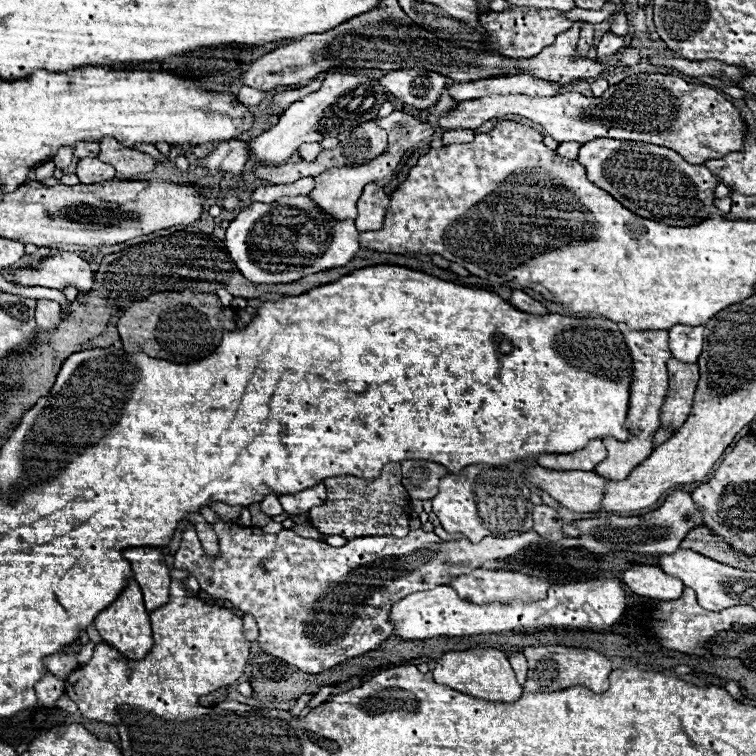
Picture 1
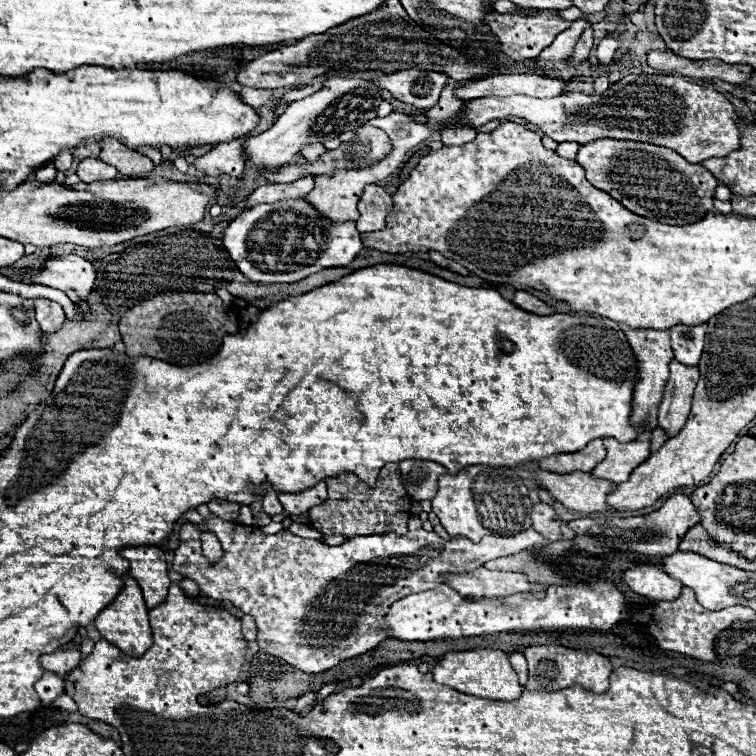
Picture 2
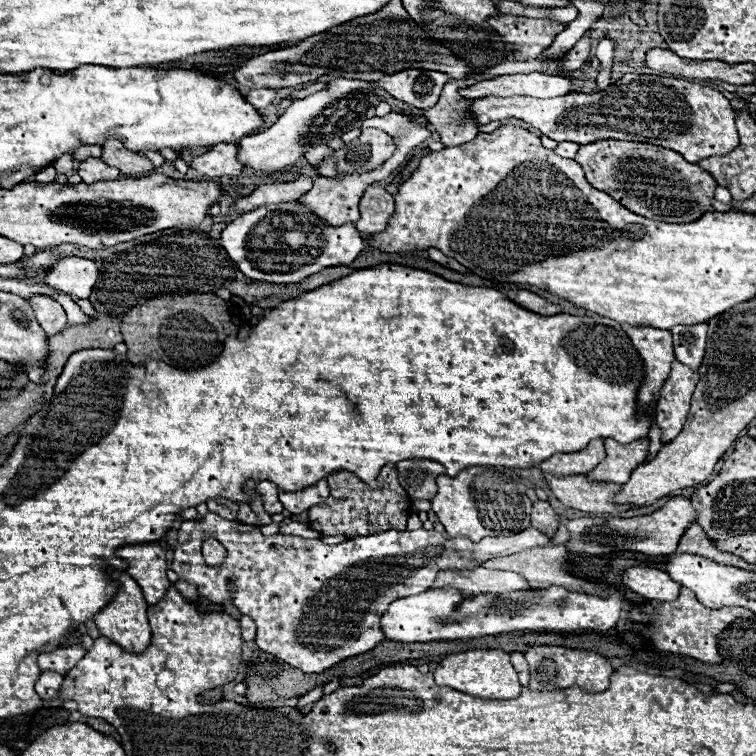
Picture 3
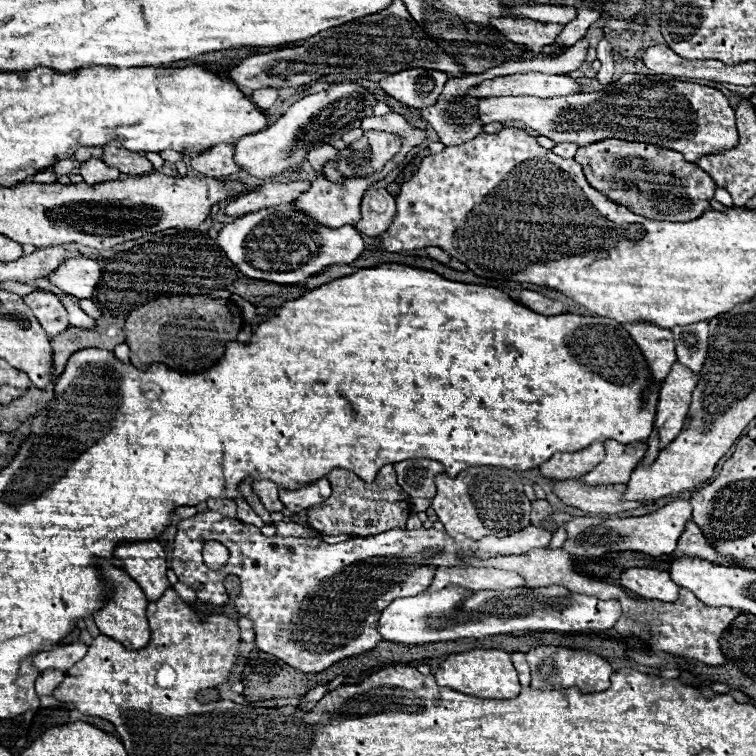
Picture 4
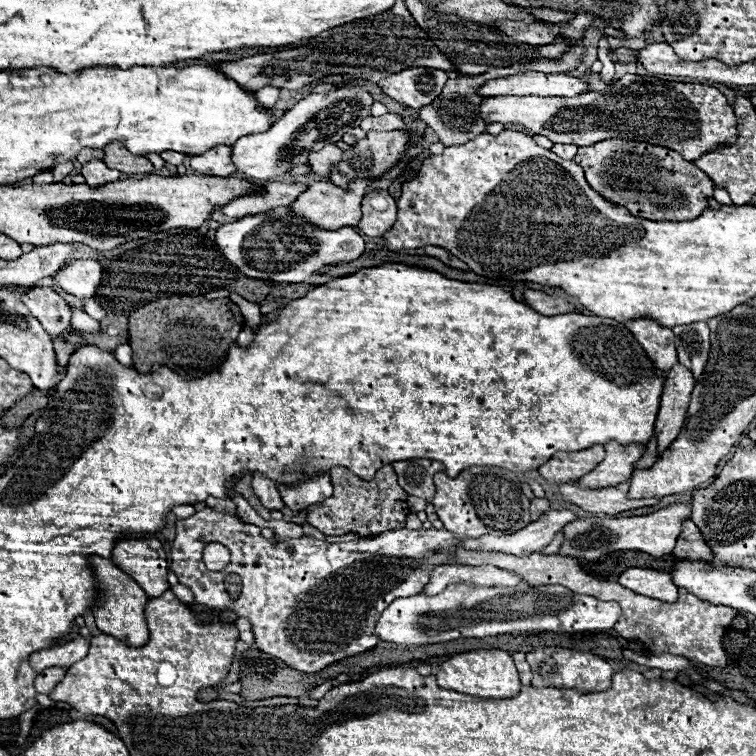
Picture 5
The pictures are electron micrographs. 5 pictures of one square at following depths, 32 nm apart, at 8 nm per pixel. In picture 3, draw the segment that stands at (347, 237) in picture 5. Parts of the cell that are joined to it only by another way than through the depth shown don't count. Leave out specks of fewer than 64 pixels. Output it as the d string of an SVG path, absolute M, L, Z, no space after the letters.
M298 200L240 214L224 228L220 242L246 278L270 284L296 284L322 268L348 266L364 250L364 240L352 222L330 226Z

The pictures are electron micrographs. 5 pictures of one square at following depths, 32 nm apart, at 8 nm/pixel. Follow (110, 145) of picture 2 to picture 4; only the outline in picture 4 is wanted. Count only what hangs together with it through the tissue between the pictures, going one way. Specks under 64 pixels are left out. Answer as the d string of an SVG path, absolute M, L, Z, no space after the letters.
M118 140L108 142L108 144L104 146L104 156L102 156L102 160L104 160L110 168L118 168L122 174L130 174L130 176L144 176L144 174L152 172L152 164L148 162L146 156L134 154L134 152L122 148Z

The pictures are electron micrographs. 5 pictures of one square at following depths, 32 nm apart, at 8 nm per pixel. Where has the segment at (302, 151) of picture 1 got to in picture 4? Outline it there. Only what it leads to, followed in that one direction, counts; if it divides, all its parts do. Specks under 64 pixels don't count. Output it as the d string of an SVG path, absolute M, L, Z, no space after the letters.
M324 144L320 148L310 148L308 154L306 154L306 158L312 164L312 168L320 172L322 166L328 162L328 158L338 158L338 150L332 148L330 144Z

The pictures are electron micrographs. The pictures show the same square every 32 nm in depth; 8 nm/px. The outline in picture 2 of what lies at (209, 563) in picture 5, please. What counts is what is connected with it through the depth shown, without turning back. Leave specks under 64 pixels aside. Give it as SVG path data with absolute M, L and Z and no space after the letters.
M208 532L208 542L202 542L202 550L210 562L218 562L222 558L222 546L212 532Z

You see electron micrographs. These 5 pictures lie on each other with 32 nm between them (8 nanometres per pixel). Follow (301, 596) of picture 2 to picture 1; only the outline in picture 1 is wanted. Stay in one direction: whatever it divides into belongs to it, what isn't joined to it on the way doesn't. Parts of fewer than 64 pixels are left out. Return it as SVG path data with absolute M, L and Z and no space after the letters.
M216 522L212 528L218 534L220 544L220 558L212 558L204 554L202 544L198 542L196 530L184 530L180 550L174 558L176 570L188 570L200 582L200 588L208 592L212 598L230 600L242 612L248 612L256 618L260 626L258 644L260 648L276 656L306 674L320 674L330 670L348 658L362 656L374 648L378 648L388 636L394 634L394 626L390 624L390 610L394 602L400 602L404 596L430 590L434 586L448 584L452 578L462 574L470 574L486 560L498 560L518 554L522 548L540 542L542 538L530 530L518 534L514 538L486 538L478 544L470 540L454 540L444 542L434 532L424 530L410 530L404 538L394 536L366 536L346 542L340 548L328 546L326 542L302 538L292 530L280 530L276 534L266 534L262 528L256 526L238 526L234 522Z

